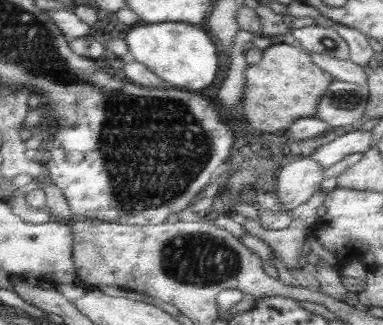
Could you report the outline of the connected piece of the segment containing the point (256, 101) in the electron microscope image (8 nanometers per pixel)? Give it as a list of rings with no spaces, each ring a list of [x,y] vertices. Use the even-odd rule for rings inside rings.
[[[291,40],[275,45],[263,44],[261,59],[253,65],[248,65],[245,70],[240,121],[248,124],[251,131],[259,135],[279,136],[300,118],[314,118],[322,94],[326,94],[329,84],[334,80],[331,74],[312,62],[311,55]]]

